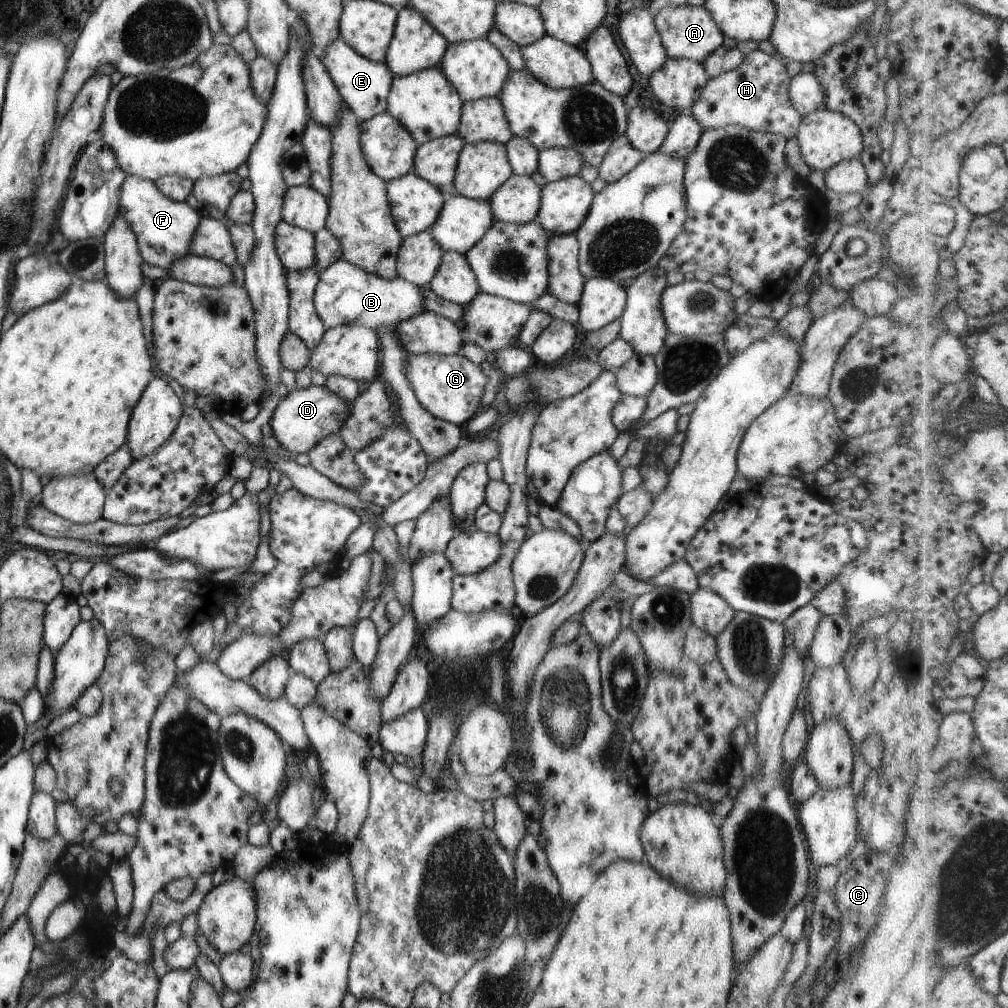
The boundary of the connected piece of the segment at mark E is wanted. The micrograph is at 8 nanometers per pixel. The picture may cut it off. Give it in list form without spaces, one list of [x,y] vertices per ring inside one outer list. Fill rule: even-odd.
[[[341,36],[333,39],[321,53],[317,54],[342,98],[343,104],[356,116],[359,124],[386,110],[386,98],[393,75],[384,62],[373,62],[357,54],[350,46],[347,46]]]

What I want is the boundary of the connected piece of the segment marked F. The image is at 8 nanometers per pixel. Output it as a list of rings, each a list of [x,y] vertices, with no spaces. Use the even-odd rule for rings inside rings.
[[[127,175],[119,185],[118,214],[129,223],[142,262],[159,266],[161,270],[168,270],[174,260],[189,253],[191,237],[201,218],[185,201],[171,200],[159,192],[154,182],[133,175]]]

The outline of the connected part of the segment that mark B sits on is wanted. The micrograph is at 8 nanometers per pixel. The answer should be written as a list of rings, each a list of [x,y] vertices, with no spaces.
[[[342,258],[319,272],[312,299],[315,312],[326,329],[355,323],[357,326],[377,330],[395,325],[424,310],[420,288],[418,290],[414,284],[408,283],[399,275],[390,279],[377,276]]]

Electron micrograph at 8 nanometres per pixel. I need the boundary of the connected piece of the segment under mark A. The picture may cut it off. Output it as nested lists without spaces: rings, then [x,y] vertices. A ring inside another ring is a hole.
[[[683,5],[660,8],[654,18],[654,25],[660,36],[665,54],[669,58],[687,59],[702,63],[723,42],[722,32],[710,18],[703,6]]]

